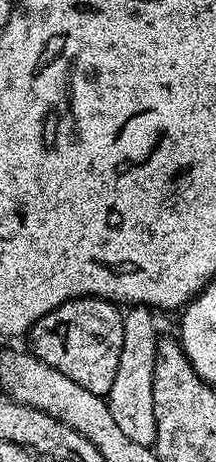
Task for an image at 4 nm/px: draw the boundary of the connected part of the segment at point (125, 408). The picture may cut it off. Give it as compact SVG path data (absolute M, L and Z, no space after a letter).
M134 305L123 314L124 345L120 349L120 365L116 365L116 378L112 380L112 389L108 402L112 409L112 418L120 430L138 444L154 446L156 437L156 413L152 401L152 373L156 361L156 349L160 332L154 320L155 312L151 308Z

